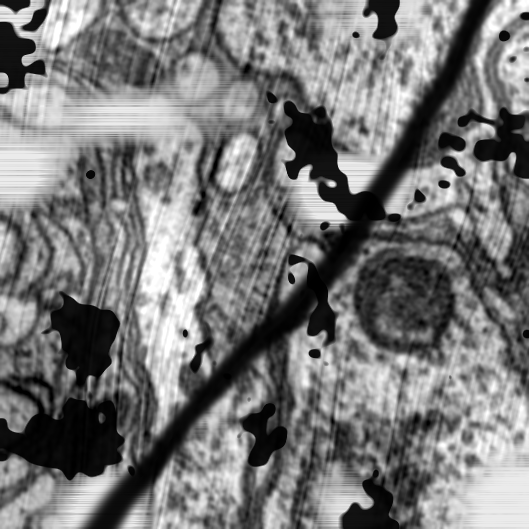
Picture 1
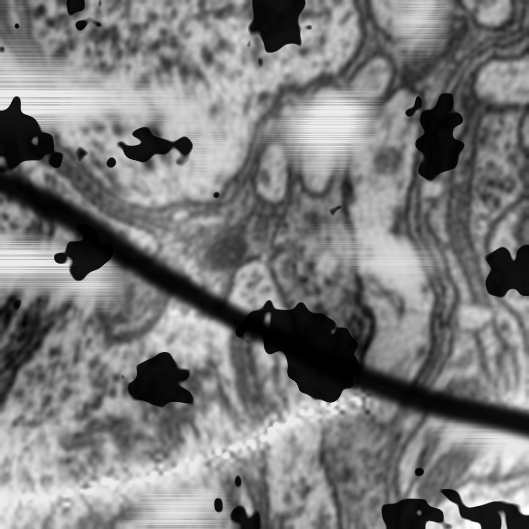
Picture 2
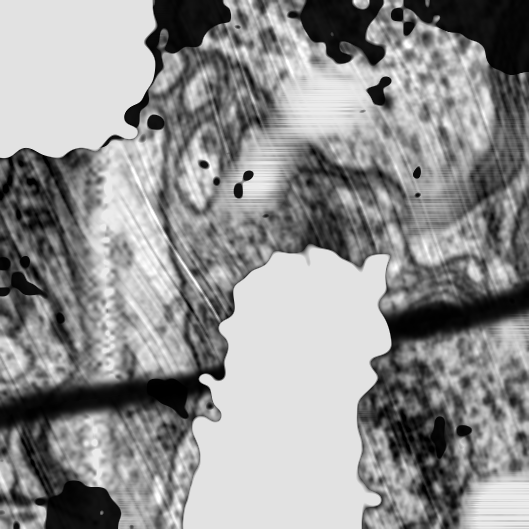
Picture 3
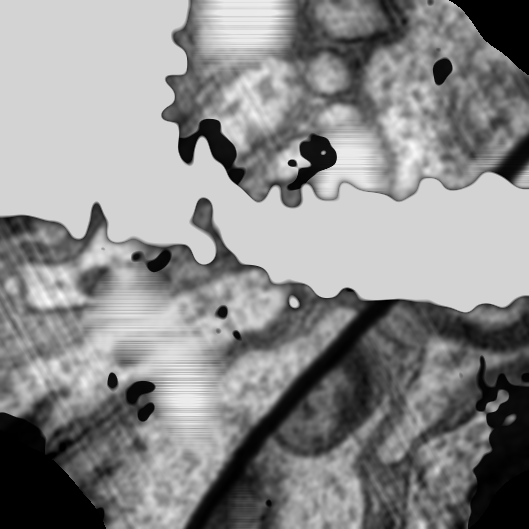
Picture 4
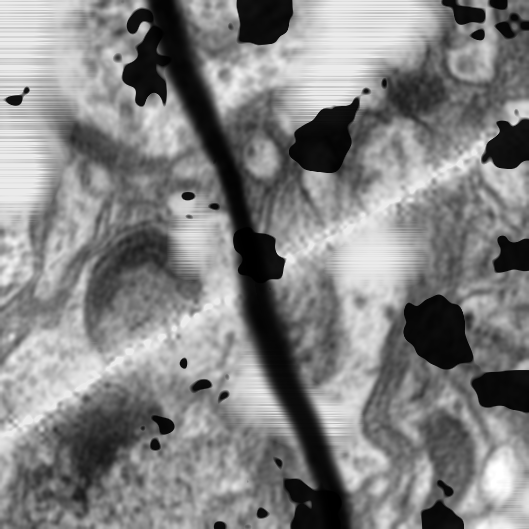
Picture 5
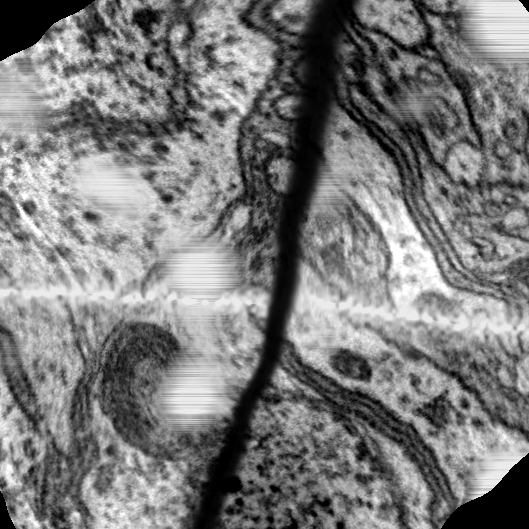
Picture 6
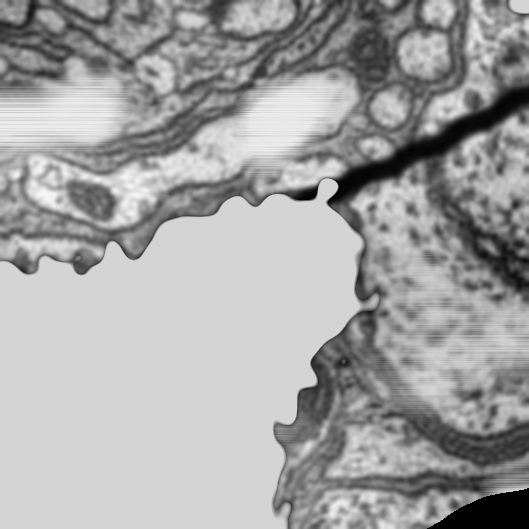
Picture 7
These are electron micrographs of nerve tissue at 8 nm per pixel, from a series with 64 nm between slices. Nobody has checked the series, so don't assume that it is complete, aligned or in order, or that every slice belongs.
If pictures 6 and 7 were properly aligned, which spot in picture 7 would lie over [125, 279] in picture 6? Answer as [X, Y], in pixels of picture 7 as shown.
[394, 352]

